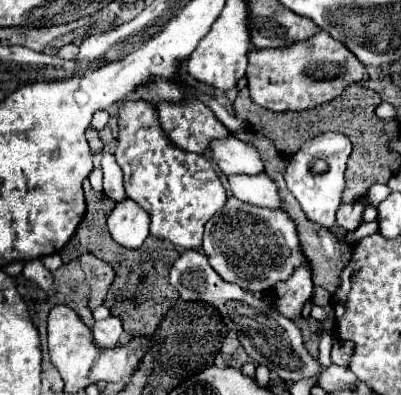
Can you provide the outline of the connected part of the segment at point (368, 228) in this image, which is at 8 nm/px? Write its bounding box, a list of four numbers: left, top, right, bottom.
[347,220,379,244]

